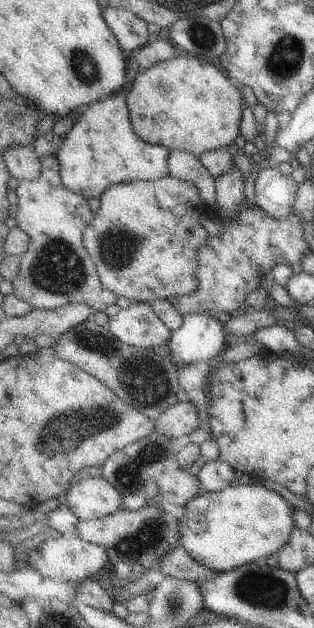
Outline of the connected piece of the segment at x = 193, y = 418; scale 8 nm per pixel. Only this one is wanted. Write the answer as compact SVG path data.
M180 402L158 422L156 432L172 439L186 438L200 427L200 411L192 402Z

